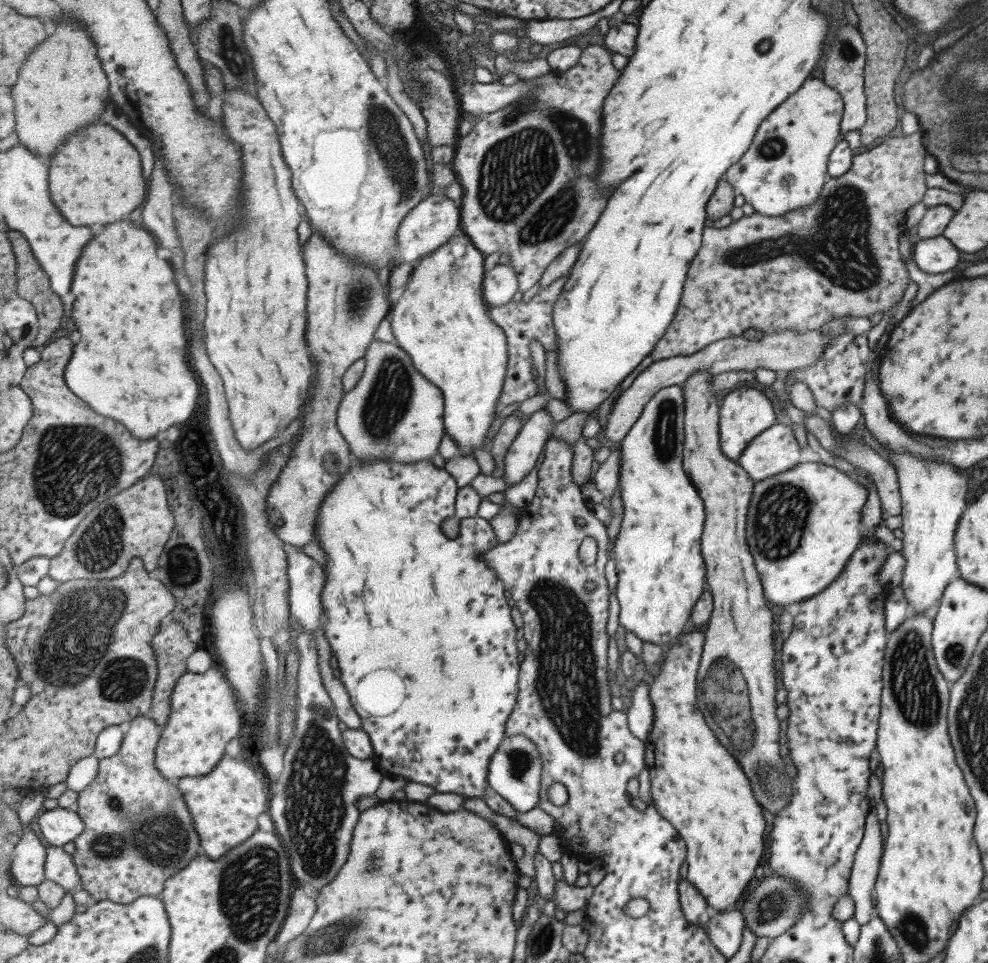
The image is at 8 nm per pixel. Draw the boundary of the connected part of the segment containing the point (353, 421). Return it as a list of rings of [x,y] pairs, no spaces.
[[[374,339],[364,360],[366,366],[360,380],[346,392],[338,410],[338,427],[350,444],[353,456],[365,462],[389,459],[396,463],[414,463],[433,458],[443,442],[446,420],[443,391],[417,370],[411,355],[398,343]]]

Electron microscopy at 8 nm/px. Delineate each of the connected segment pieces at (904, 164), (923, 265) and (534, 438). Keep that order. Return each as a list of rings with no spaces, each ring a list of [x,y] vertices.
[[[920,132],[902,137],[884,138],[882,143],[869,151],[853,155],[849,170],[846,173],[841,174],[841,176],[827,177],[822,184],[818,197],[805,209],[795,209],[794,212],[785,213],[778,217],[765,216],[754,211],[752,215],[743,216],[726,227],[707,227],[702,240],[702,248],[699,249],[698,256],[694,258],[689,275],[686,278],[682,302],[677,316],[671,323],[670,328],[666,330],[666,336],[658,342],[654,352],[650,354],[652,360],[658,361],[681,355],[689,356],[707,348],[707,346],[718,340],[743,335],[751,327],[755,327],[755,330],[760,330],[763,334],[783,329],[813,330],[821,327],[830,318],[840,316],[857,316],[857,318],[861,318],[861,316],[868,317],[876,312],[883,313],[891,310],[891,308],[894,309],[901,300],[903,291],[910,280],[898,251],[898,236],[904,228],[905,211],[924,198],[926,192],[925,179],[923,179],[925,156],[928,155],[922,147]]]
[[[941,234],[919,239],[910,258],[920,271],[939,274],[957,265],[958,250]]]
[[[540,409],[529,416],[506,454],[503,474],[508,488],[521,483],[535,469],[555,424],[548,411]]]

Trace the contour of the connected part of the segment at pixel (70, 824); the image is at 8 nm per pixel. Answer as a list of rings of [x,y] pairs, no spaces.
[[[58,806],[44,810],[35,823],[45,843],[56,847],[65,846],[80,836],[86,824],[77,810]]]

